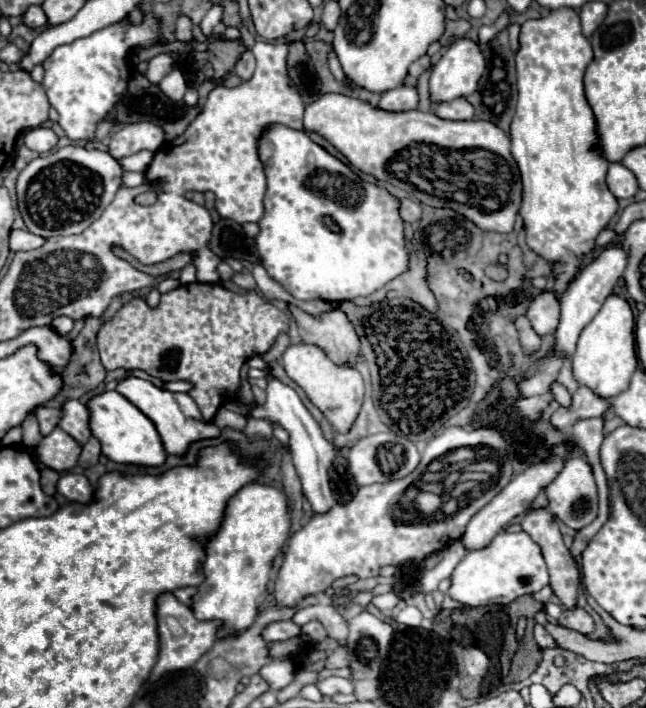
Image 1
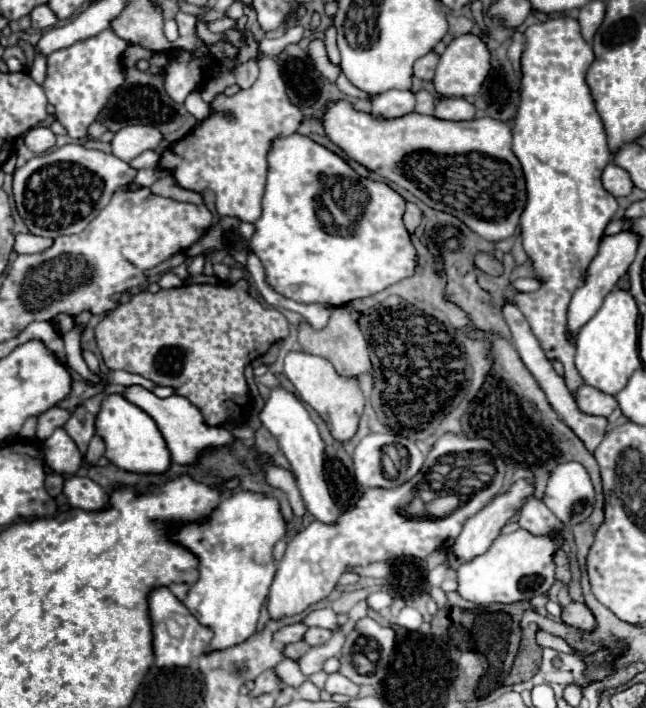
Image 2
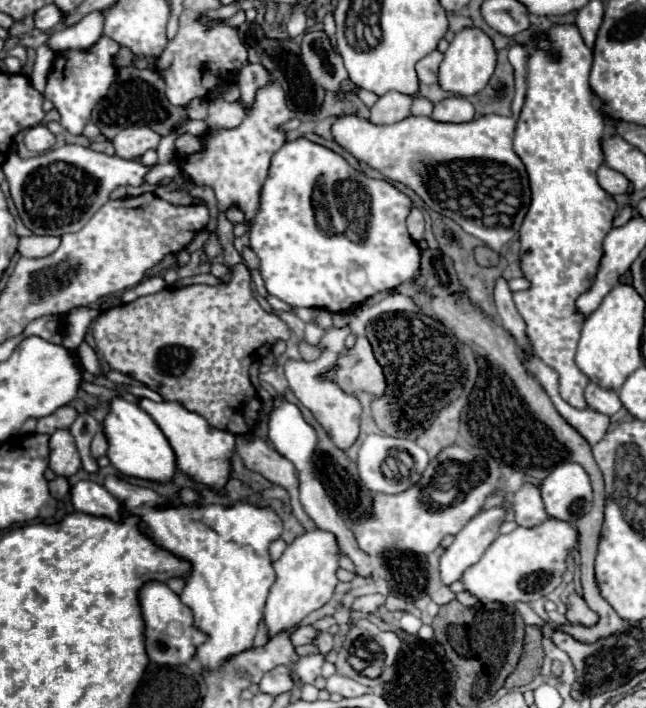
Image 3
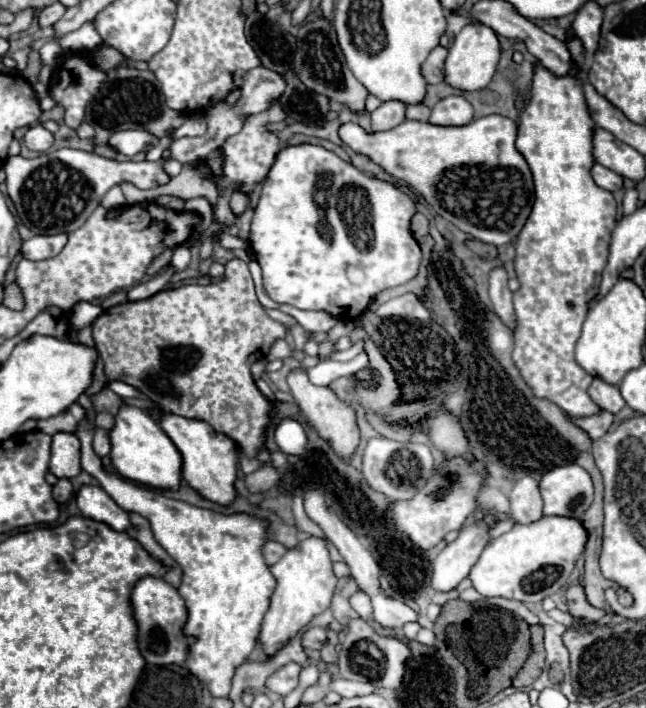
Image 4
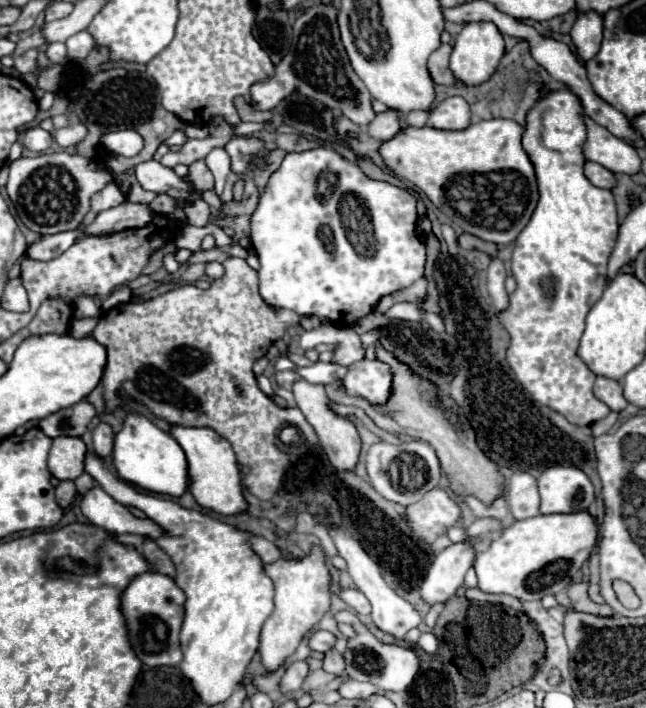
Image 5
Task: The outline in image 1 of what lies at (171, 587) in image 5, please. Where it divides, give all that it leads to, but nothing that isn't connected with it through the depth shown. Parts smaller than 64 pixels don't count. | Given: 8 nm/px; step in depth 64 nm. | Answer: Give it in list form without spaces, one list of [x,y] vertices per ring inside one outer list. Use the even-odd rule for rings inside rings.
[[[162,592],[156,598],[156,618],[158,618],[160,652],[158,652],[158,662],[152,668],[152,680],[156,680],[158,676],[162,676],[166,672],[172,672],[172,670],[190,668],[216,642],[218,622],[200,622],[200,620],[196,620],[192,610],[186,604],[178,602],[172,592]]]

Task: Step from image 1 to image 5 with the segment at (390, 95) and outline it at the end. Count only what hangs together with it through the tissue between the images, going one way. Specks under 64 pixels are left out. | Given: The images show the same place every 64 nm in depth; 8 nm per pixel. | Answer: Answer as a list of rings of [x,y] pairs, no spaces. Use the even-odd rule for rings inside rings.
[[[388,110],[384,114],[378,114],[374,118],[374,124],[368,126],[368,134],[376,140],[376,142],[386,142],[390,138],[394,138],[400,130],[400,124],[398,124],[398,110]]]

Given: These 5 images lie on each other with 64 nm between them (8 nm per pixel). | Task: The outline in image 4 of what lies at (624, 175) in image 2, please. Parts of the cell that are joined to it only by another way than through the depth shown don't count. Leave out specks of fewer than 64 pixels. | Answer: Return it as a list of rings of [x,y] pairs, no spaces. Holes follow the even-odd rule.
[[[594,164],[592,166],[592,178],[594,178],[594,182],[600,188],[610,190],[610,192],[622,188],[622,176],[616,174],[616,172],[612,172],[612,170],[608,170],[608,168],[604,168],[602,164]]]

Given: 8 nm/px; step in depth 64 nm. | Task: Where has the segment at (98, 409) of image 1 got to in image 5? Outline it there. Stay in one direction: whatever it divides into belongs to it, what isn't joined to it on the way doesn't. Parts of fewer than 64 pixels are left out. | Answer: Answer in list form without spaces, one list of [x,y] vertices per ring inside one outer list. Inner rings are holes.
[[[128,414],[122,430],[116,434],[112,456],[114,456],[114,466],[118,470],[118,476],[124,482],[134,484],[146,492],[180,498],[182,494],[186,494],[190,486],[188,460],[182,446],[170,434],[156,428],[150,420],[146,420],[140,414]]]

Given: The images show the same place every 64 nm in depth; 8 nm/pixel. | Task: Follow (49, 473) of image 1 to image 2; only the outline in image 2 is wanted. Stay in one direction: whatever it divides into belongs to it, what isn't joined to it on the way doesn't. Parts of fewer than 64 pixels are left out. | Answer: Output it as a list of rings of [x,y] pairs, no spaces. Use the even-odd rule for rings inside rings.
[[[50,474],[48,478],[46,478],[46,490],[50,492],[50,496],[58,496],[58,494],[62,494],[62,488],[64,488],[64,476],[60,476],[60,474]]]

